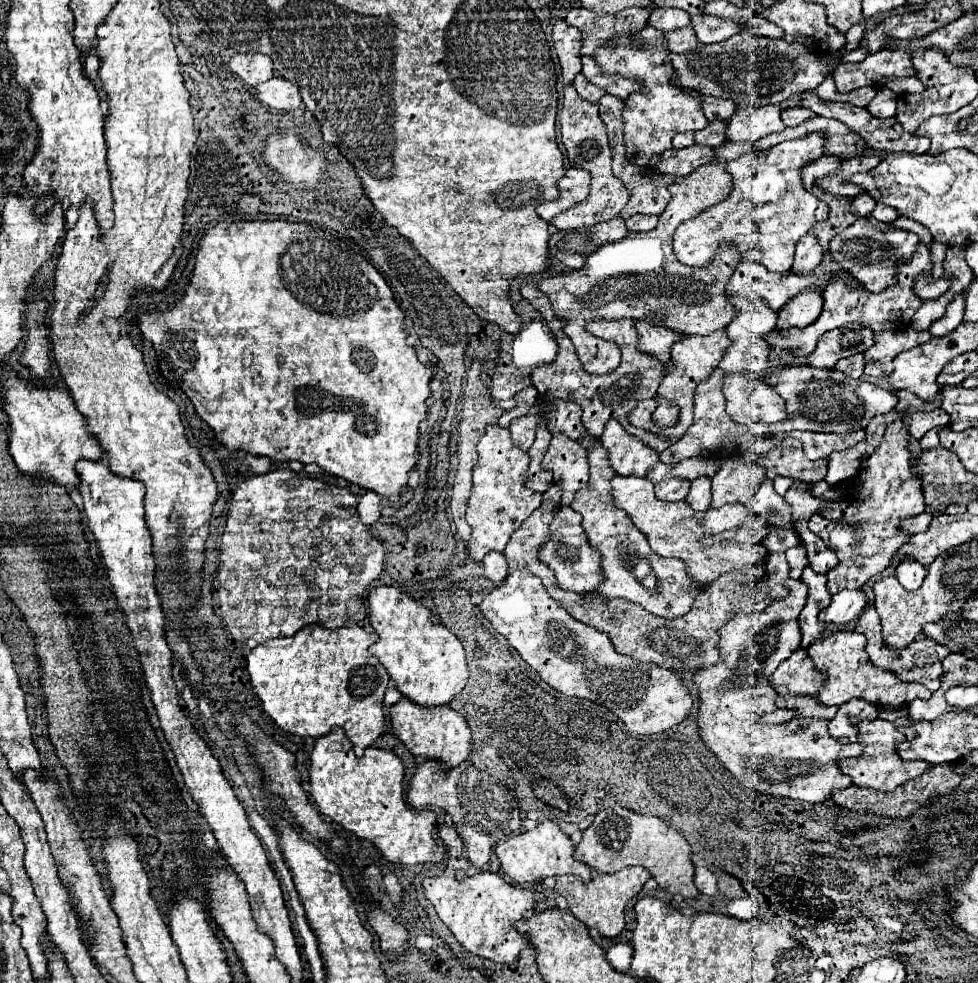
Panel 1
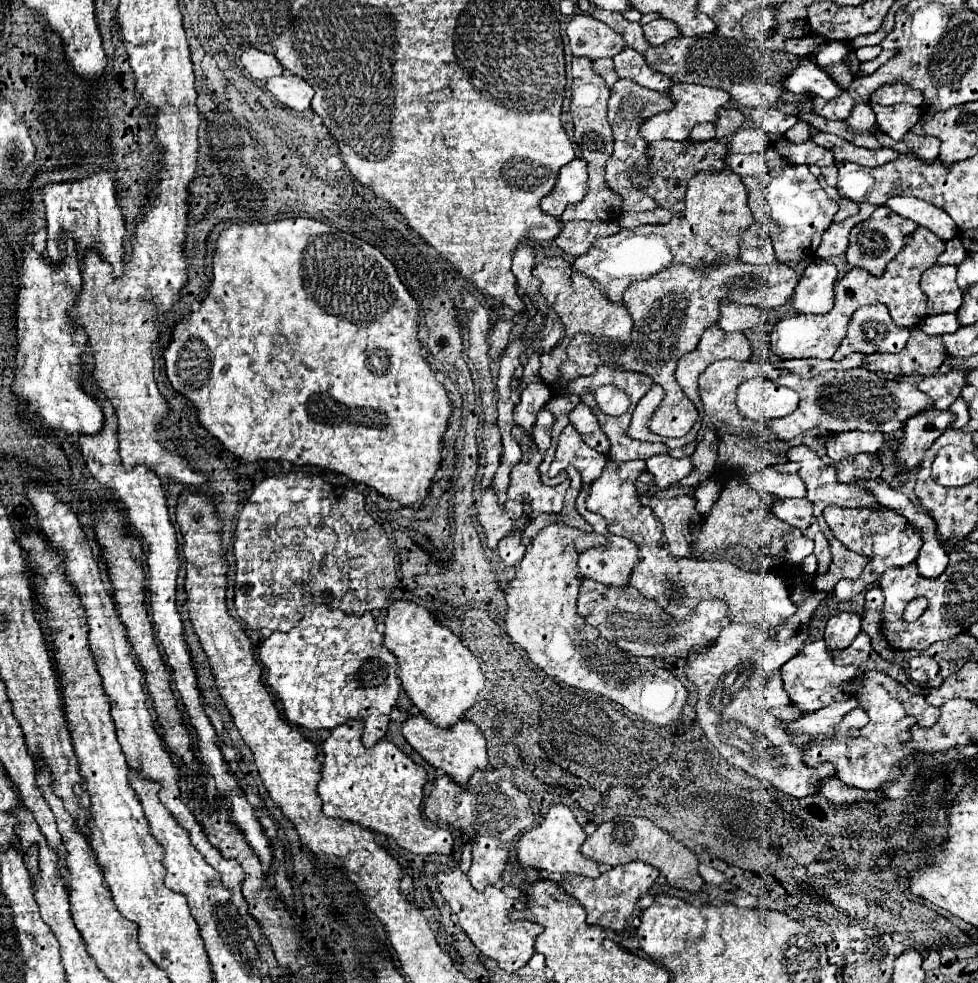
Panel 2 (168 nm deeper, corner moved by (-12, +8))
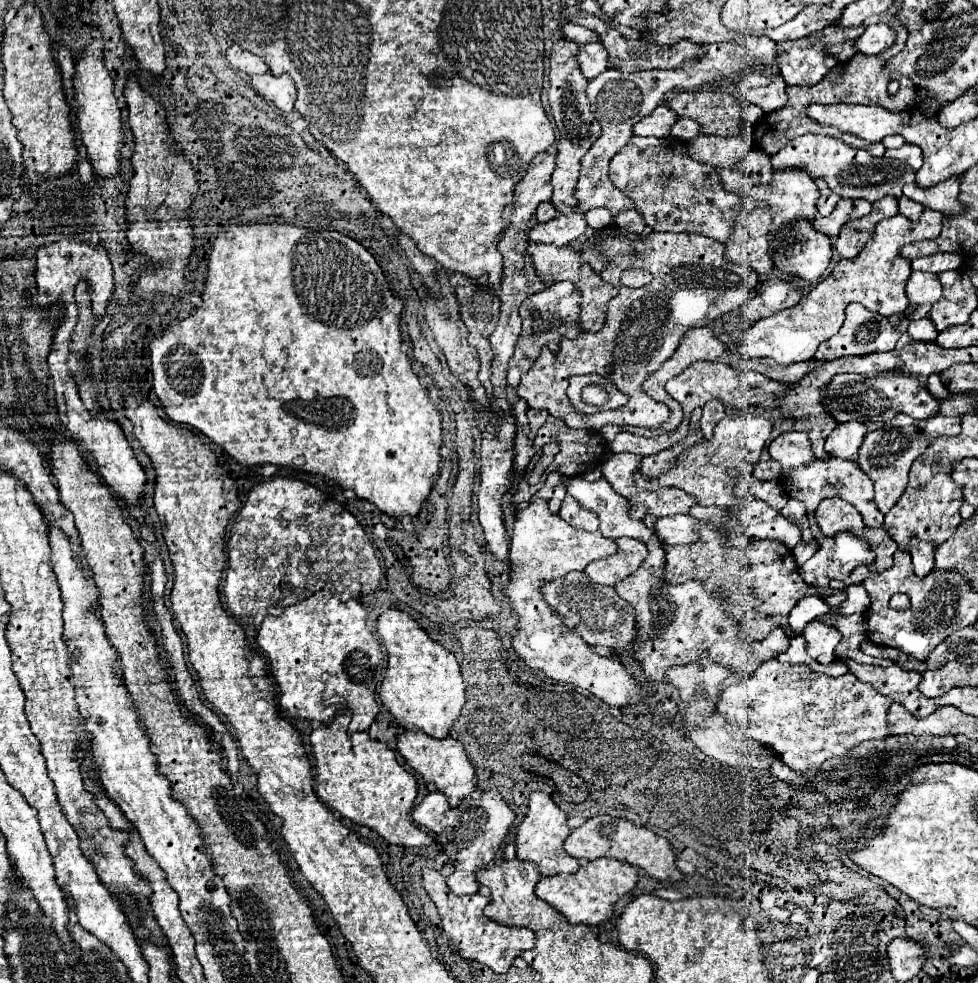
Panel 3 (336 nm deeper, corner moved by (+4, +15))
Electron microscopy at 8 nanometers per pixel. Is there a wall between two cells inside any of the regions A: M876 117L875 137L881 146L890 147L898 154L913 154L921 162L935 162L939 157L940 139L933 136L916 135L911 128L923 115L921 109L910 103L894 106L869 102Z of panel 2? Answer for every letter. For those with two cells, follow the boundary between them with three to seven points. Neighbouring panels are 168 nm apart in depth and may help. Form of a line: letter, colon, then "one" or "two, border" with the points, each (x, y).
A: two, border (876, 128), (887, 132), (895, 140), (898, 140), (910, 130)

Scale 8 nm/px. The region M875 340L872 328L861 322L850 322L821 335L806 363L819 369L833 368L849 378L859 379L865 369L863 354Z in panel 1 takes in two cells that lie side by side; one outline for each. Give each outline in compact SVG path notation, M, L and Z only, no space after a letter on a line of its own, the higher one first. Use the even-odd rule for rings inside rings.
M850 322L821 335L806 363L810 367L832 370L838 360L864 354L874 345L875 340L872 328L861 322Z
M863 354L852 355L852 357L843 358L836 362L834 368L836 371L844 373L852 379L859 379L865 369Z

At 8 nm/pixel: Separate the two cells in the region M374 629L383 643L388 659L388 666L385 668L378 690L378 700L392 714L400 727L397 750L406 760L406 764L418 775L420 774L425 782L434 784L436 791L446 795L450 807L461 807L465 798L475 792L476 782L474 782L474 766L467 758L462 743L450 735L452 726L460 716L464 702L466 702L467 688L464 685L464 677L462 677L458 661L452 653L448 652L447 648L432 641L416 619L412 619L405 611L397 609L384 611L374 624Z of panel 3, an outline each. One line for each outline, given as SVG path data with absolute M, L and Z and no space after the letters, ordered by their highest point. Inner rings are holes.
M389 609L374 624L388 661L378 700L392 714L400 730L424 732L434 739L450 735L455 720L466 702L466 686L456 657L432 641L405 611Z
M400 730L397 736L397 750L416 773L422 776L425 782L434 784L436 791L446 795L448 805L452 808L461 807L467 796L476 790L474 782L474 766L467 758L460 741L448 735L444 739L434 739L424 732Z

